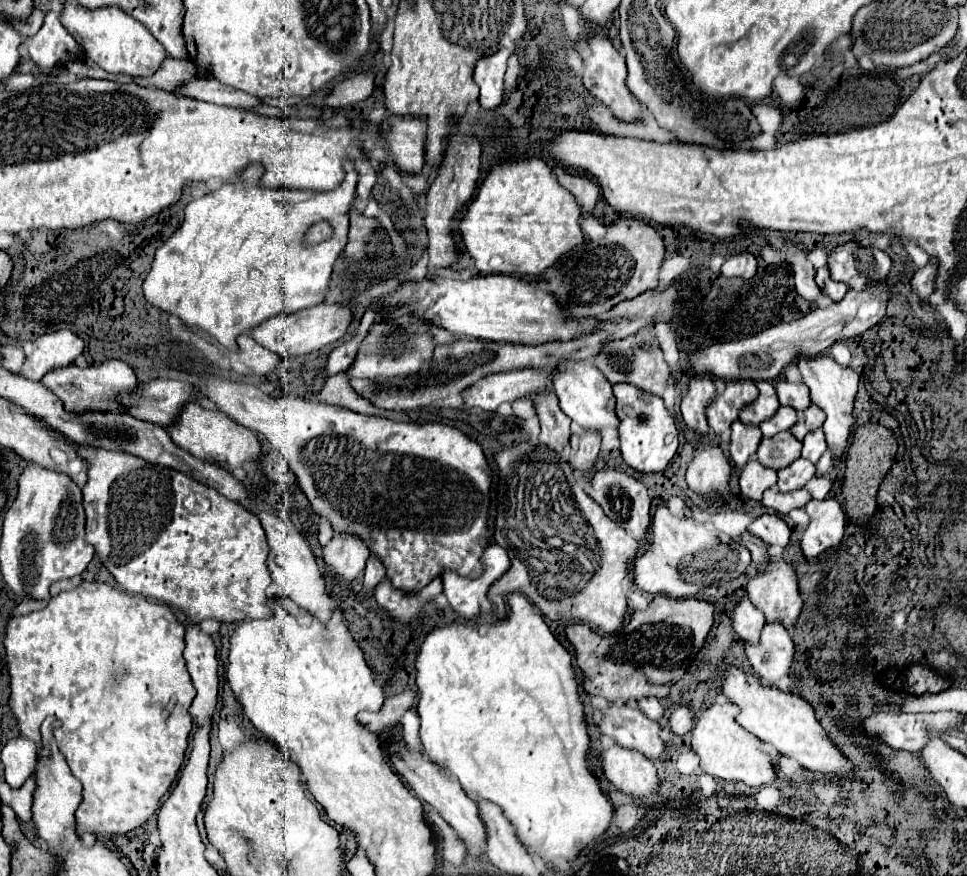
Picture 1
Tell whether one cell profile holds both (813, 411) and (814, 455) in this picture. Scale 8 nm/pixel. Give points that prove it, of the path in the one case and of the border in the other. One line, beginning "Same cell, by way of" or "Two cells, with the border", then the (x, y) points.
Two cells, with the border (803, 442), (803, 439), (809, 433), (812, 433), (813, 431), (822, 428)

